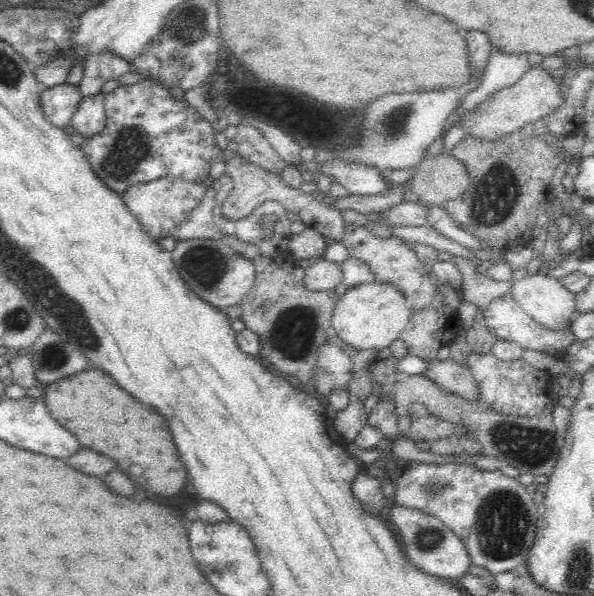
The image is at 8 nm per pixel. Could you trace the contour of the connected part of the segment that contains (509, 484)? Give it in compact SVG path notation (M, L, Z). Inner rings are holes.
M398 458L396 466L402 468L402 474L396 480L396 496L388 504L422 510L424 514L440 518L462 538L474 566L498 574L512 572L512 568L530 558L538 534L538 520L544 510L532 488L522 486L516 478L504 476L500 470L480 470L474 462L418 462ZM428 482L442 486L444 492L428 496L424 492Z

